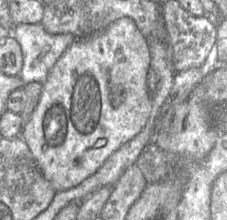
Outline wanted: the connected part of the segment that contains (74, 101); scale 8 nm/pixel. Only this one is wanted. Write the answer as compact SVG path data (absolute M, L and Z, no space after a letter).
M122 17L101 32L85 38L76 38L49 71L47 80L42 87L38 105L28 122L24 125L21 137L28 145L43 176L50 182L56 192L76 187L86 178L93 175L115 151L130 141L144 128L152 110L152 95L147 87L147 72L150 68L150 56L147 40L138 29L134 20L130 17Z

